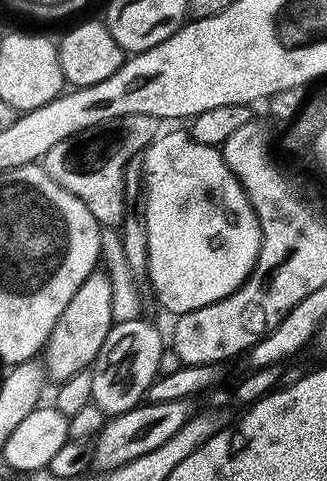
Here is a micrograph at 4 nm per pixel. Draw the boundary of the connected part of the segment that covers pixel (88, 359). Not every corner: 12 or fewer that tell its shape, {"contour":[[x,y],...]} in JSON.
{"contour":[[92,272],[46,340],[63,383],[89,370],[114,324],[110,275]]}

